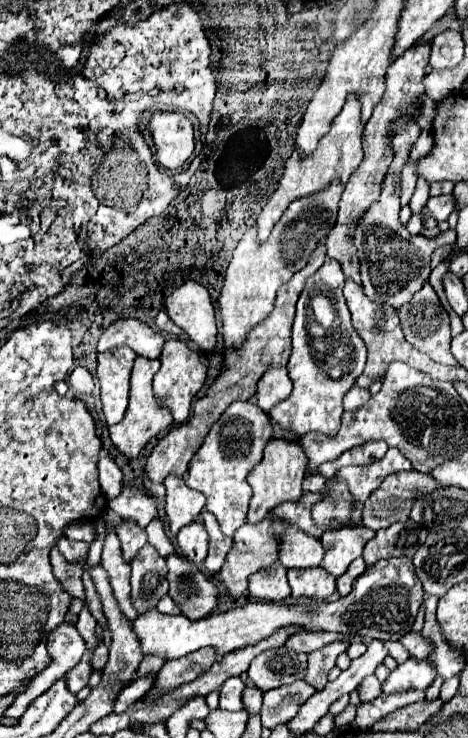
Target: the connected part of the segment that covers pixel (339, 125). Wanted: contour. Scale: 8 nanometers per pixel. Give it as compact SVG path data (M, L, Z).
M350 94L346 98L346 104L342 108L342 112L334 118L330 132L326 136L320 138L318 148L306 156L300 158L300 150L294 148L294 152L290 154L290 158L284 164L284 172L280 176L278 188L276 192L268 198L264 210L260 212L258 218L258 238L260 242L264 242L272 230L272 226L280 220L280 216L284 214L284 210L288 208L288 204L296 198L314 194L318 190L324 190L334 178L340 178L342 182L348 182L352 170L358 168L358 164L362 162L362 122L360 122L360 100L356 98L356 94Z

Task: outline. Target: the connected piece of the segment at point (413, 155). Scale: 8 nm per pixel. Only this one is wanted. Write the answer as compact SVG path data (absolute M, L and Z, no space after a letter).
M422 130L420 136L418 137L417 141L415 142L411 150L410 156L406 164L415 162L419 158L425 156L432 148L433 143L434 141L432 131Z

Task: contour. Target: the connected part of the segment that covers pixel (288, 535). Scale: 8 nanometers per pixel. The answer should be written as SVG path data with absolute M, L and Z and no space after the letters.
M276 522L272 530L276 530L276 540L280 542L278 560L286 568L320 566L324 556L320 538L312 538L312 534L296 530L296 526L284 526L284 522Z

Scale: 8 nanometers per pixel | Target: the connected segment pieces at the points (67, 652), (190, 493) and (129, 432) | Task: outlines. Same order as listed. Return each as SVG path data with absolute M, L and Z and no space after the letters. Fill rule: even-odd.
M62 622L50 636L48 636L48 650L52 654L52 664L48 666L48 670L40 672L34 680L28 682L26 690L22 694L18 694L14 698L14 702L6 708L4 716L8 718L20 718L20 714L40 696L44 694L44 690L48 690L52 686L52 682L58 682L68 670L72 670L84 650L86 644L82 640L82 636L78 634L78 630L72 624Z
M174 474L164 480L164 486L166 486L166 514L170 520L170 532L172 536L176 536L180 528L190 524L204 510L206 498L200 492L188 488L184 478Z
M140 356L134 360L132 382L130 382L130 402L128 402L126 416L116 426L110 426L110 438L114 446L128 458L138 458L138 454L148 444L148 440L164 432L172 424L172 414L168 414L168 410L164 410L160 402L156 402L156 394L152 390L152 378L158 372L158 368L160 368L160 360L148 360Z

